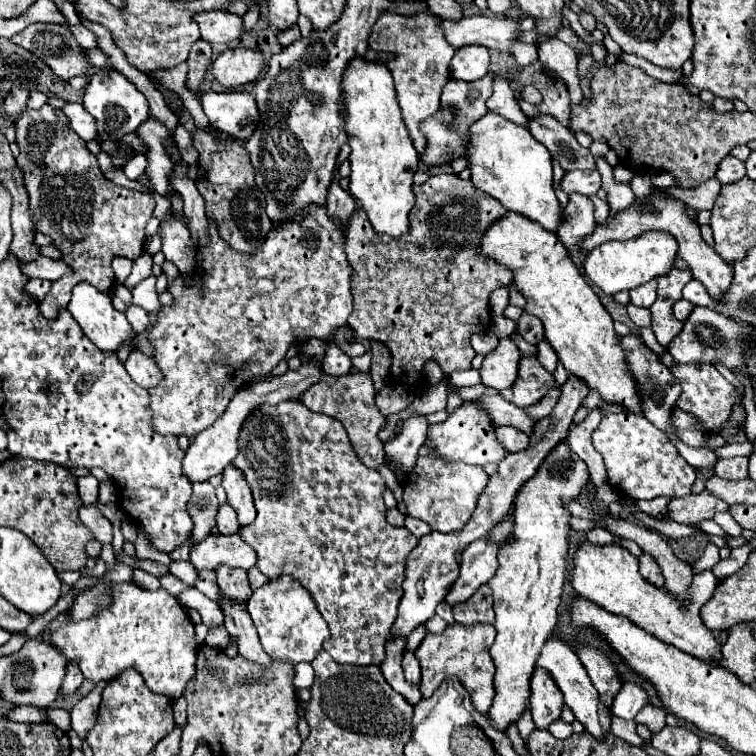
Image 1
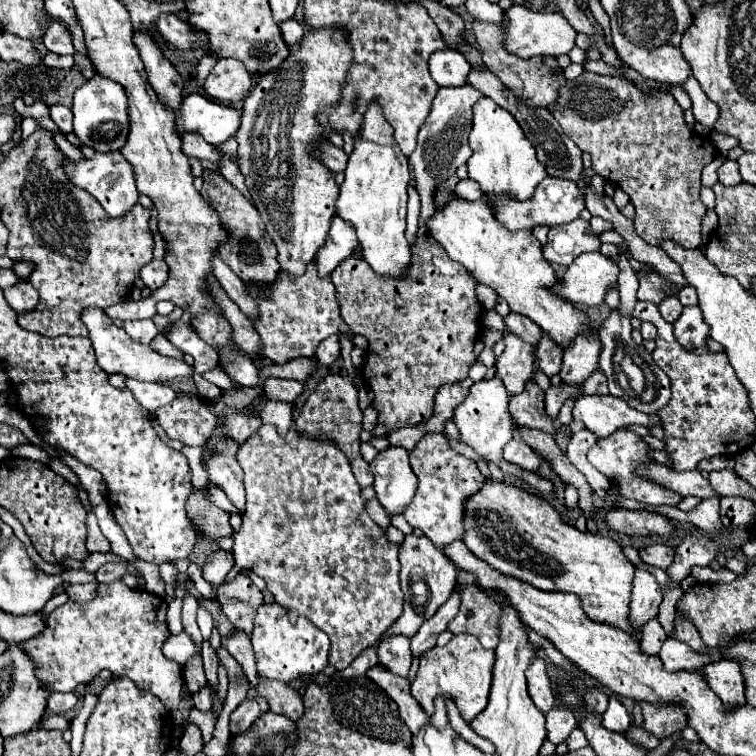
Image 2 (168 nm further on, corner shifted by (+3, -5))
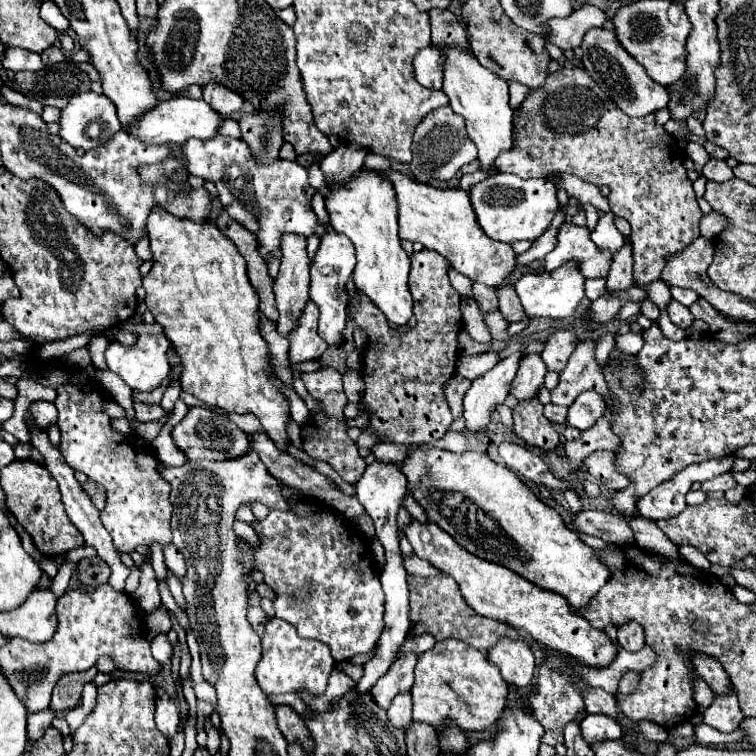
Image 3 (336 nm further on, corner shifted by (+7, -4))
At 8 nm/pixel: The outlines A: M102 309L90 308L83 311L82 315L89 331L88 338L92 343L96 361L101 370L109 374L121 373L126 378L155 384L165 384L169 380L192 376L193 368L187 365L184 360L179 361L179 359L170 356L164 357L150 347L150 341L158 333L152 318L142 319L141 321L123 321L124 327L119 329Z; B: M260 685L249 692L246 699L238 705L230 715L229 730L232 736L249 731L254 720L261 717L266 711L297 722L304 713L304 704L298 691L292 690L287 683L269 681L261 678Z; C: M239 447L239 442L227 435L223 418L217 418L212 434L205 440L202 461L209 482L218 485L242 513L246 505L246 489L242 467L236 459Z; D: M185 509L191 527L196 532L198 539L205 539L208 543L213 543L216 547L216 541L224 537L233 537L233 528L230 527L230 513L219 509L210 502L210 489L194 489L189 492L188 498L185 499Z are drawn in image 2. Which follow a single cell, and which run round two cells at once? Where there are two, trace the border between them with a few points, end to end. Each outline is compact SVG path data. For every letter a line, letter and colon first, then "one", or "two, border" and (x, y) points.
A: two, border (123, 327), (123, 330), (135, 342), (149, 344)
B: two, border (254, 692), (267, 701), (269, 710)
C: one
D: one

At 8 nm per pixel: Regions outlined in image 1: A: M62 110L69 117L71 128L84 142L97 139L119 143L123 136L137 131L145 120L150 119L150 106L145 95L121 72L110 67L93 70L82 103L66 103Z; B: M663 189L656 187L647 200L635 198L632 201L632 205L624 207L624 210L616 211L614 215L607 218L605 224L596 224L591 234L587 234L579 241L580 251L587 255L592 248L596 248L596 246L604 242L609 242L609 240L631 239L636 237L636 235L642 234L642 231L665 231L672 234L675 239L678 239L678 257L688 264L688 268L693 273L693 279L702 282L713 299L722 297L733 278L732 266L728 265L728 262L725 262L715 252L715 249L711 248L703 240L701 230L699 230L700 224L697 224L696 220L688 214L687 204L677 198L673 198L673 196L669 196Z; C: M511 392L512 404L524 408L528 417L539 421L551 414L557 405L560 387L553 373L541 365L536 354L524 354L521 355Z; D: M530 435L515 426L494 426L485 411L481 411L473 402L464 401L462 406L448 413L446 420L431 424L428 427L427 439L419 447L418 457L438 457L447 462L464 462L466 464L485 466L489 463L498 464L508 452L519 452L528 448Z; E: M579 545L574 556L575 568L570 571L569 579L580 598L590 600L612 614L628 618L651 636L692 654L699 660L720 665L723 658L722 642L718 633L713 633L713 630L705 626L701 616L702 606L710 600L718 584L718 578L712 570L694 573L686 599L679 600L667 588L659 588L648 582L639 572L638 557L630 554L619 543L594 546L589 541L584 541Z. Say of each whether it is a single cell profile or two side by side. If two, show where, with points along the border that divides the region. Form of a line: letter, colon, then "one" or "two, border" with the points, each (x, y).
A: two, border (82, 103), (96, 122), (97, 139)
B: one
C: two, border (556, 386), (552, 387), (535, 403), (524, 408)
D: two, border (494, 426), (493, 431), (496, 439), (508, 451)
E: one

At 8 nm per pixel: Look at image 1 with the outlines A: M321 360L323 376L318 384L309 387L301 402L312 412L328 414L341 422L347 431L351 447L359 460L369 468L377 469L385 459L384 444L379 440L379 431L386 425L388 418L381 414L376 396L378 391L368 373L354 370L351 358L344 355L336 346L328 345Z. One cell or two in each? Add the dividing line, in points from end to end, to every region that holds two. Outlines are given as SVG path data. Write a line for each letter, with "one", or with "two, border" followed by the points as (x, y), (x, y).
A: two, border (353, 370), (341, 376), (332, 376), (329, 373), (324, 373)

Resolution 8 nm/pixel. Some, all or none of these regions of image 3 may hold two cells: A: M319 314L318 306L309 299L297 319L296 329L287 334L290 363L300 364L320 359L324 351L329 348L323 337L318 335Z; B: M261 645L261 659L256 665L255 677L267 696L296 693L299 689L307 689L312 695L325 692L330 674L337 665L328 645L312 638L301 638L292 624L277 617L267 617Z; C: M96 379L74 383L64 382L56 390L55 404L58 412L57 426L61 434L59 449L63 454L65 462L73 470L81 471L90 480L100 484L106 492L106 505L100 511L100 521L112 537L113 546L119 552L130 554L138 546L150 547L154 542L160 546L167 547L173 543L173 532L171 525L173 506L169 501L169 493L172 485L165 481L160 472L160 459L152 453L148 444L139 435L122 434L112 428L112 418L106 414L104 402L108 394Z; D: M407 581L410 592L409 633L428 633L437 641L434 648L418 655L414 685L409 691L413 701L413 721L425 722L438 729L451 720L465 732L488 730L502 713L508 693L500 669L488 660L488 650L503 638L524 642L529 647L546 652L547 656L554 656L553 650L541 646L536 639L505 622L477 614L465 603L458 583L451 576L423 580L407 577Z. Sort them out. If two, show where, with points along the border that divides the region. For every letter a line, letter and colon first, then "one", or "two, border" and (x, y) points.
A: one
B: one
C: one
D: two, border (437, 641), (454, 638), (464, 641), (486, 653)

